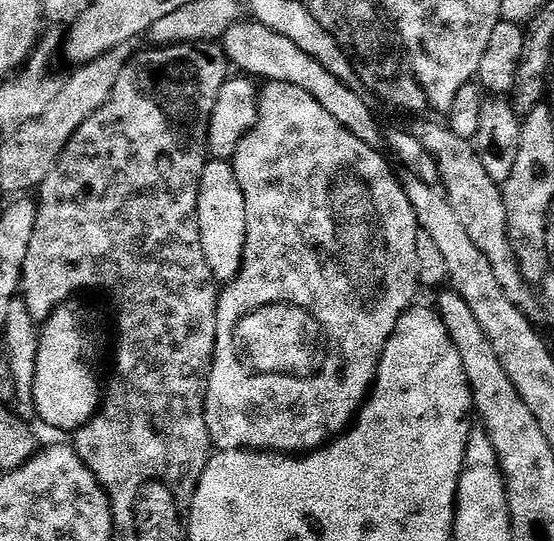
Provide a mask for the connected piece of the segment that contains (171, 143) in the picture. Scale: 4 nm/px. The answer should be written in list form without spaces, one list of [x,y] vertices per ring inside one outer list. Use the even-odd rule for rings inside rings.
[[[168,45],[165,47],[154,47],[154,73],[142,73],[142,81],[138,81],[138,89],[130,85],[130,89],[118,89],[118,97],[114,97],[114,105],[110,105],[110,116],[97,116],[95,113],[86,120],[78,133],[74,136],[68,147],[62,152],[61,159],[56,163],[56,167],[44,179],[40,187],[42,193],[42,215],[38,222],[33,222],[32,232],[28,237],[28,248],[26,250],[26,263],[22,274],[21,292],[26,293],[24,309],[29,313],[32,309],[49,309],[51,313],[67,304],[77,293],[86,293],[89,289],[99,289],[102,293],[107,293],[114,300],[114,309],[118,312],[118,362],[112,365],[112,371],[118,377],[146,377],[146,417],[158,417],[158,393],[162,393],[162,405],[166,405],[166,421],[170,421],[170,397],[174,397],[174,417],[178,417],[178,433],[182,437],[210,437],[206,418],[208,410],[206,408],[206,396],[210,390],[210,379],[216,368],[214,361],[214,348],[219,348],[220,338],[218,335],[218,299],[220,296],[220,282],[214,276],[212,267],[206,258],[205,247],[202,245],[202,232],[198,226],[198,192],[202,187],[202,176],[208,160],[206,145],[211,144],[210,130],[212,128],[212,118],[220,104],[220,98],[224,86],[227,84],[222,80],[222,69],[214,69],[210,61],[202,61],[198,53],[194,53],[195,48],[185,48],[183,45]],[[122,105],[138,105],[138,109],[122,109]],[[162,121],[178,121],[178,125],[162,125]],[[78,161],[106,161],[106,165],[122,165],[122,177],[102,177],[98,181],[98,189],[102,193],[82,193],[78,185]]]

